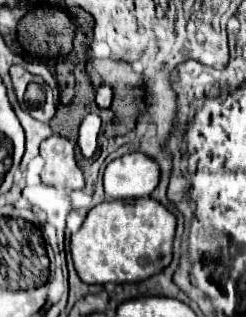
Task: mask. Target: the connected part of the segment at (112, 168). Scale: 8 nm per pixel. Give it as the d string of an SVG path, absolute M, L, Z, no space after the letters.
M126 153L108 163L104 191L110 199L148 197L160 183L160 165L144 153Z

